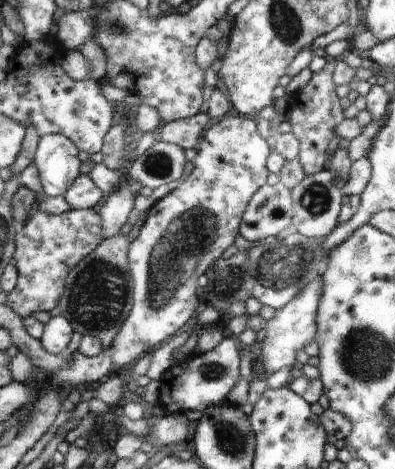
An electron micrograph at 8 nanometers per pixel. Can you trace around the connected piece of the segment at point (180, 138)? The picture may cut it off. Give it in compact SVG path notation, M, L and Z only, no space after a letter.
M198 113L194 116L162 123L156 130L156 138L160 141L177 144L180 148L197 148L198 142L202 140L210 122L210 114Z

